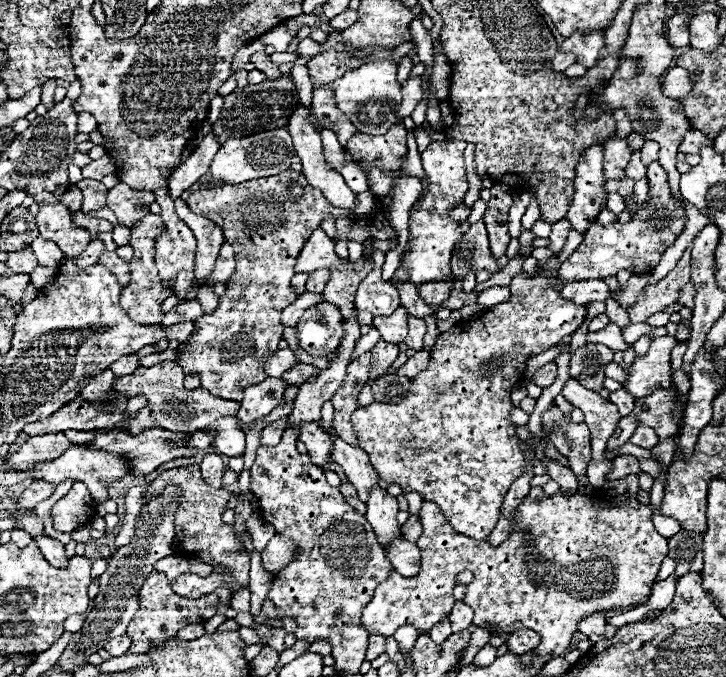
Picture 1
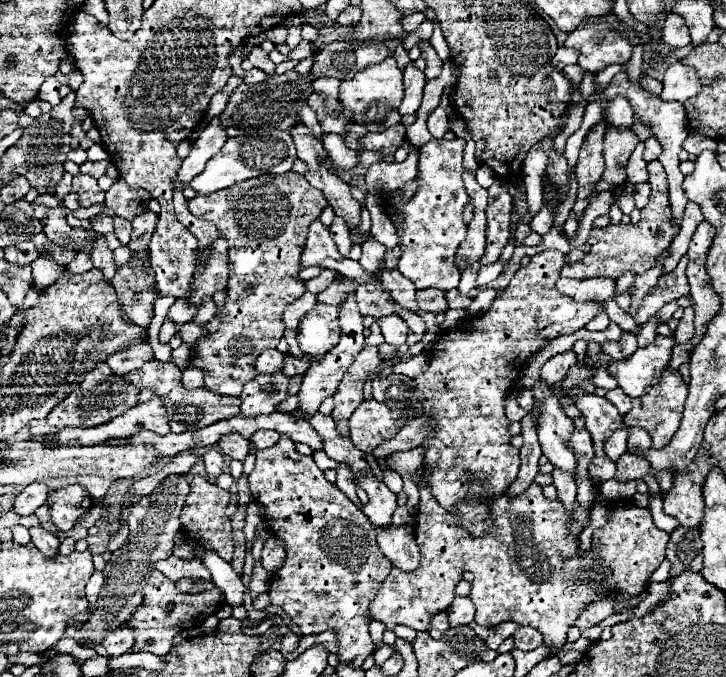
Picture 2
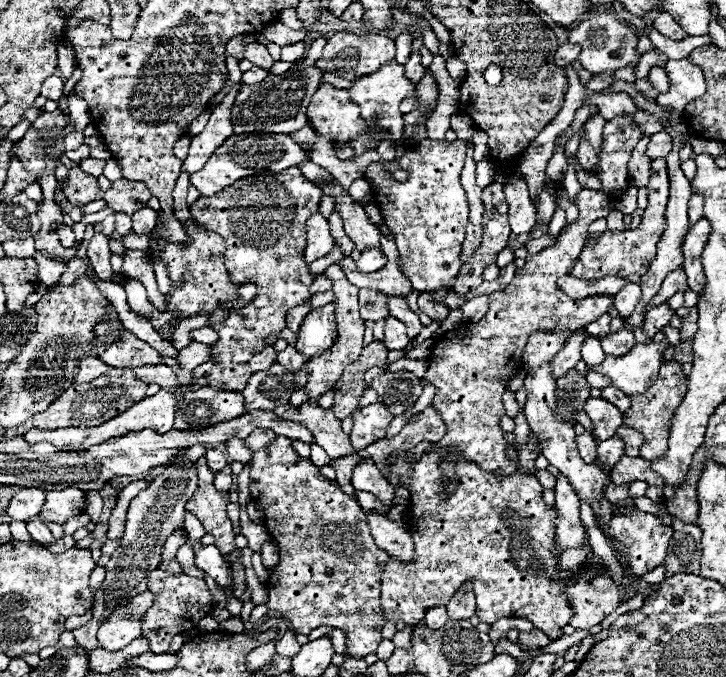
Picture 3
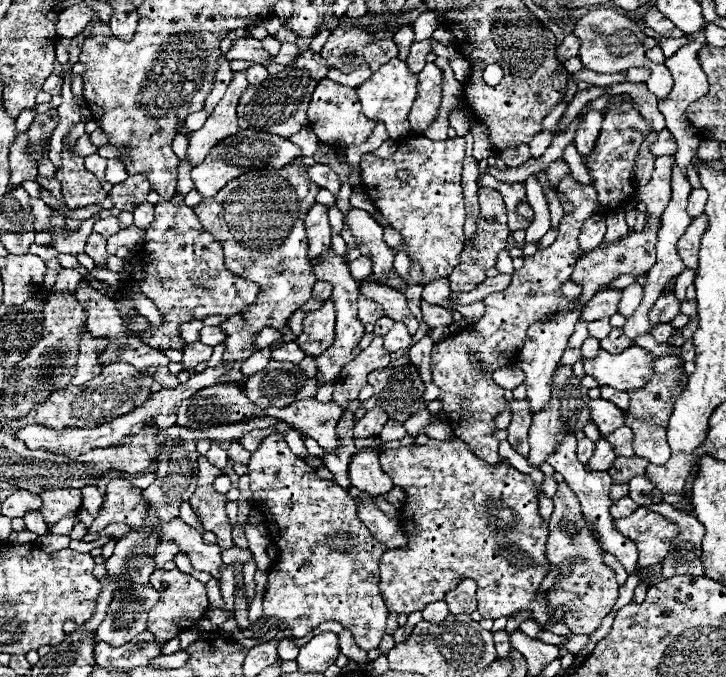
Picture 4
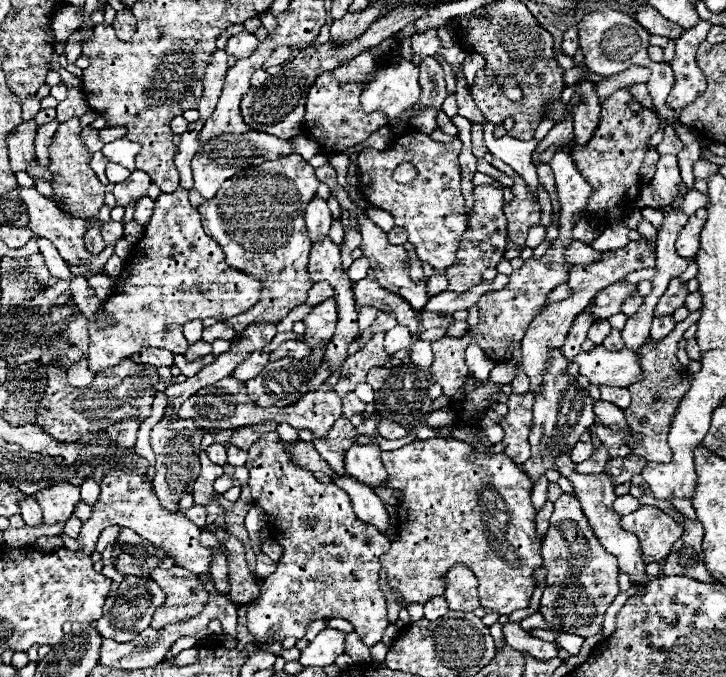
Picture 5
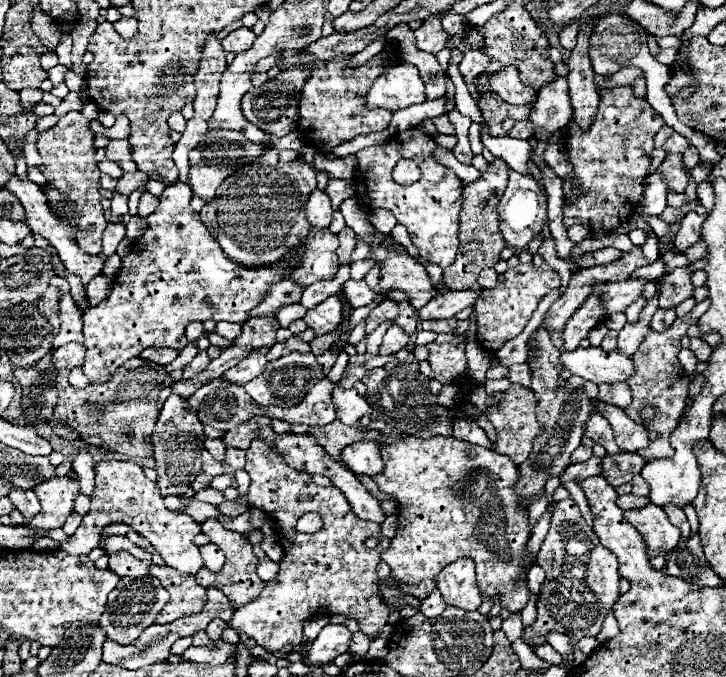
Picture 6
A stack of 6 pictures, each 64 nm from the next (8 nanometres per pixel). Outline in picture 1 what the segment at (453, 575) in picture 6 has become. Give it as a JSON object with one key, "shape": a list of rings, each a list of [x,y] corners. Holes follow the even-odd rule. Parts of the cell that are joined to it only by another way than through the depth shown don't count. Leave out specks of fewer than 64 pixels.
{"shape":[[[456,600],[454,602],[454,608],[452,608],[452,612],[450,612],[448,618],[452,622],[452,630],[454,632],[462,632],[464,628],[468,628],[472,624],[474,610],[468,604],[464,604],[462,600]]]}

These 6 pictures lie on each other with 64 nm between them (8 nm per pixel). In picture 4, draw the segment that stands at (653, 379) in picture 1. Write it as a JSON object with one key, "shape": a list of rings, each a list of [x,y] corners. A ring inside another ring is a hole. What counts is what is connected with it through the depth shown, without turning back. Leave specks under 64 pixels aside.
{"shape":[[[666,322],[666,324],[658,324],[658,326],[654,326],[654,328],[652,328],[652,336],[656,338],[656,342],[664,344],[664,342],[670,338],[672,330],[674,330],[674,326],[672,326],[670,322]],[[630,346],[620,354],[598,350],[596,358],[582,358],[584,372],[594,376],[600,386],[620,388],[630,392],[644,386],[652,376],[652,354],[640,346]]]}

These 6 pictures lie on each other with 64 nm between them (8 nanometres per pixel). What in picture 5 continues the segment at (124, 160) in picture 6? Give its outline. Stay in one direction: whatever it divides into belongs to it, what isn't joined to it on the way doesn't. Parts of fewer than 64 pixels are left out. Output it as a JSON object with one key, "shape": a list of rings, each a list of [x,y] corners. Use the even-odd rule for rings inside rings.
{"shape":[[[118,138],[114,142],[108,142],[102,148],[102,152],[110,162],[116,162],[116,164],[120,164],[132,172],[134,170],[134,156],[140,152],[140,144],[130,142],[126,138]]]}

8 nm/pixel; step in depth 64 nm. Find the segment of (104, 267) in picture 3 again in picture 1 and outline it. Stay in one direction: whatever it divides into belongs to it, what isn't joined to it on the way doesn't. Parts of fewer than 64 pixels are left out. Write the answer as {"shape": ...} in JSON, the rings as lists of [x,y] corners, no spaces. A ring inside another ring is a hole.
{"shape":[[[104,252],[100,258],[98,258],[98,262],[102,262],[106,268],[110,268],[114,274],[118,274],[118,270],[122,270],[122,276],[118,274],[118,278],[122,278],[120,280],[120,284],[128,284],[128,262],[124,262],[124,260],[120,260],[118,256],[116,256],[116,252]]]}

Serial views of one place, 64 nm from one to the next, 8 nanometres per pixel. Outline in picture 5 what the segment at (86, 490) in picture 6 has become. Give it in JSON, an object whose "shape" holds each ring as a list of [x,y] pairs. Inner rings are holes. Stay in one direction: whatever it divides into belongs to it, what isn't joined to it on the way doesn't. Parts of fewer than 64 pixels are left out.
{"shape":[[[88,476],[88,478],[80,484],[80,490],[82,490],[82,500],[84,500],[84,502],[88,502],[90,506],[94,506],[94,504],[96,504],[96,500],[98,500],[100,488],[98,488],[98,484],[94,482],[94,478],[92,478],[92,476]]]}

